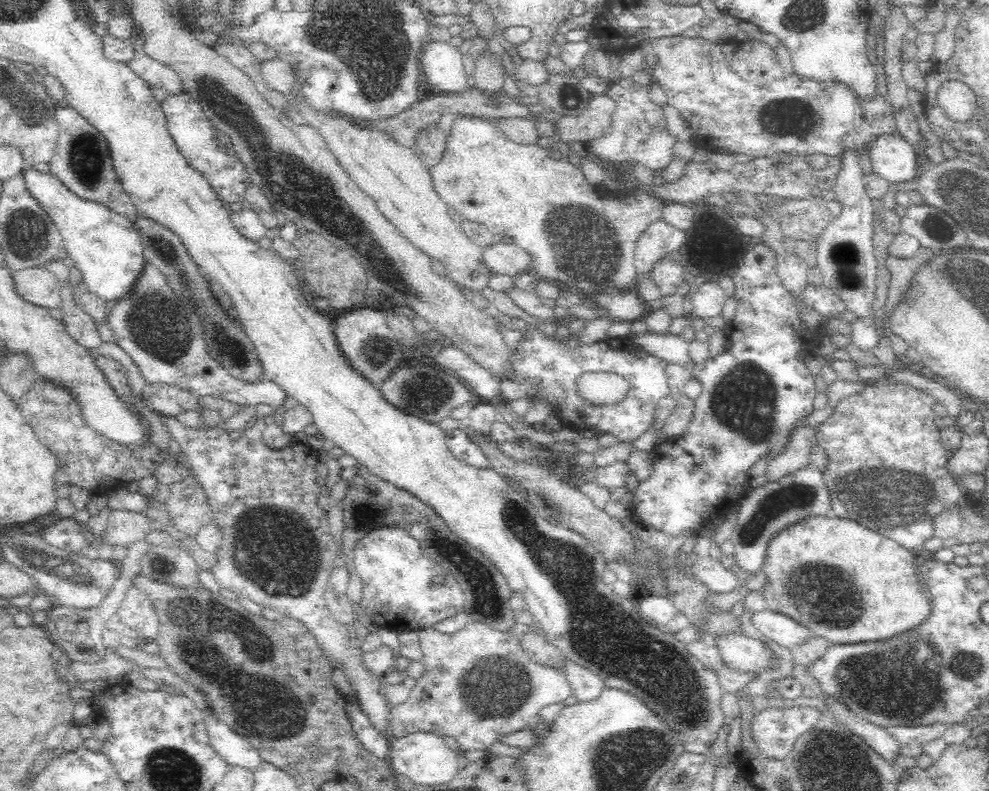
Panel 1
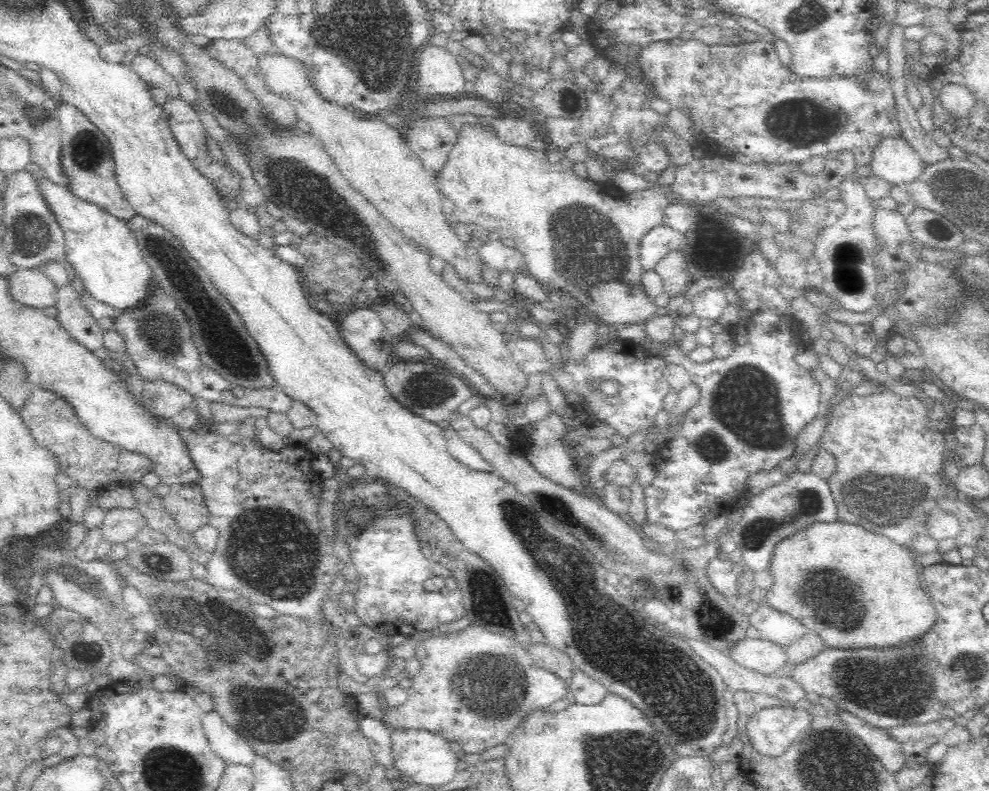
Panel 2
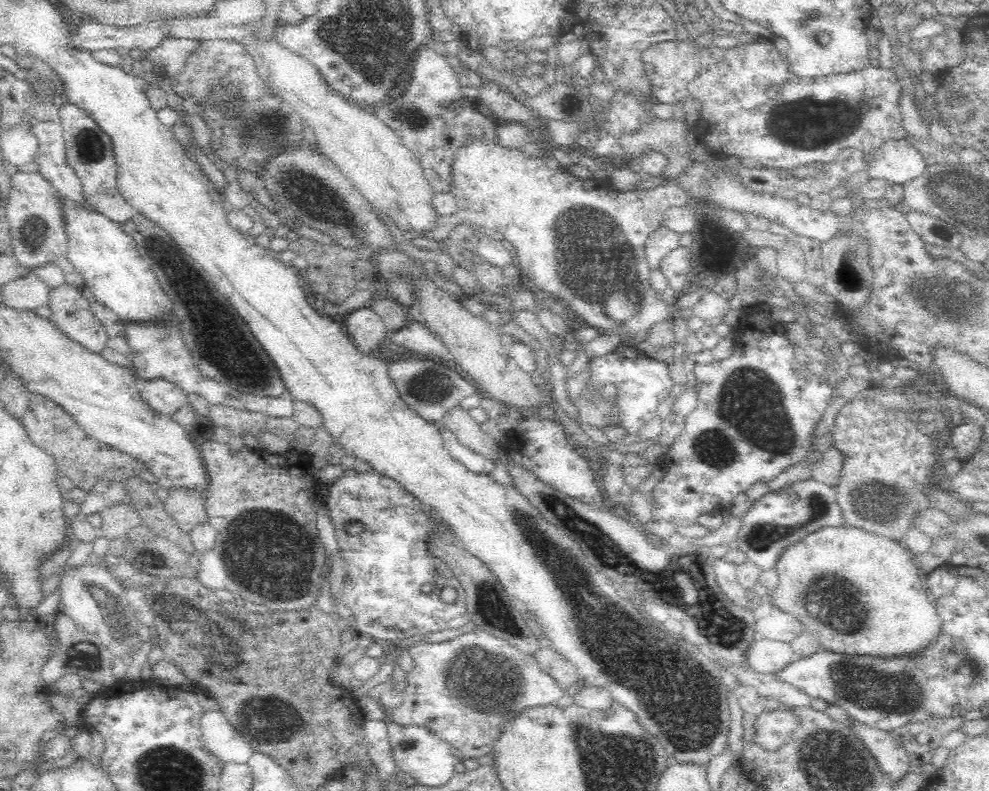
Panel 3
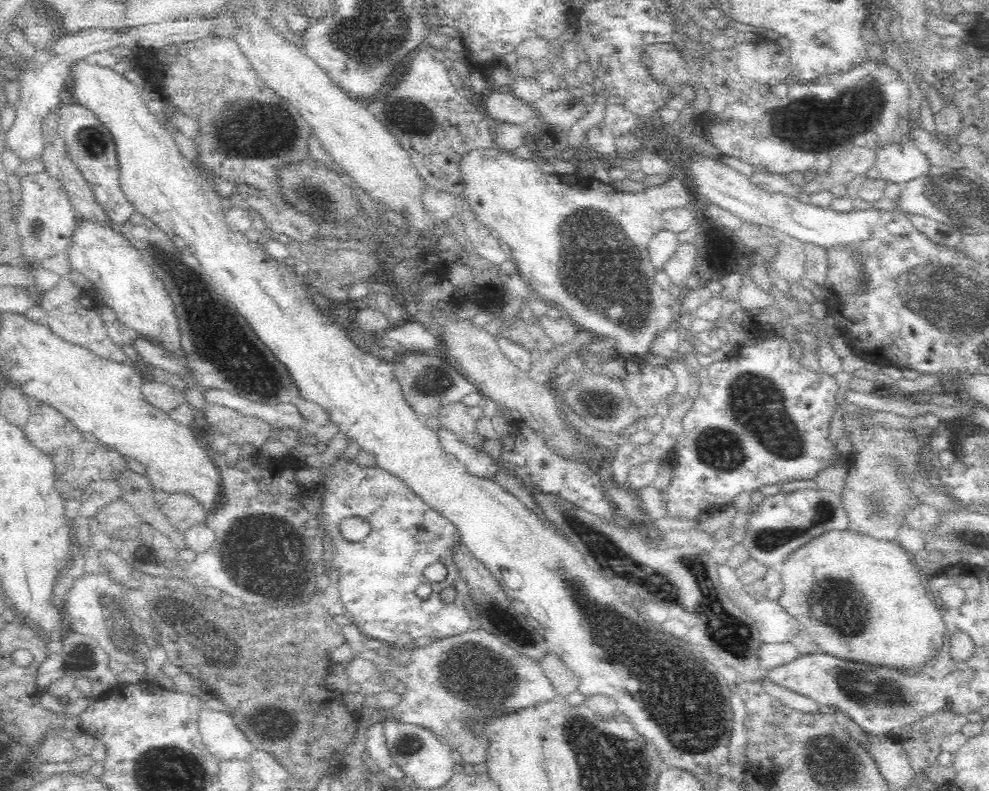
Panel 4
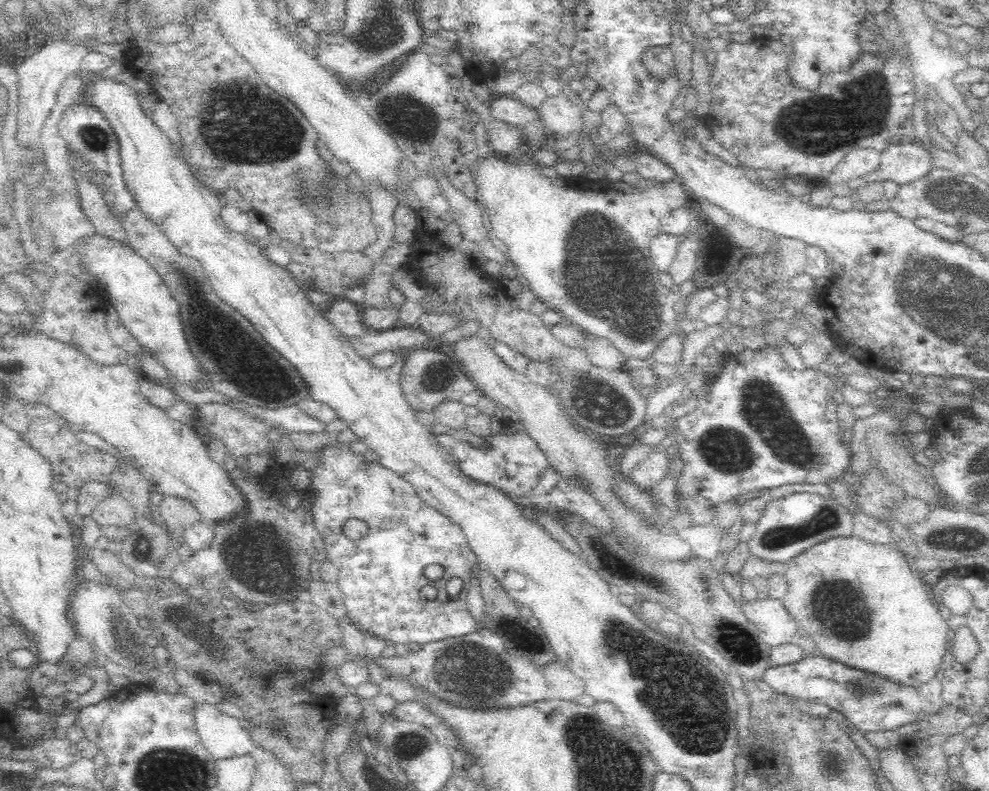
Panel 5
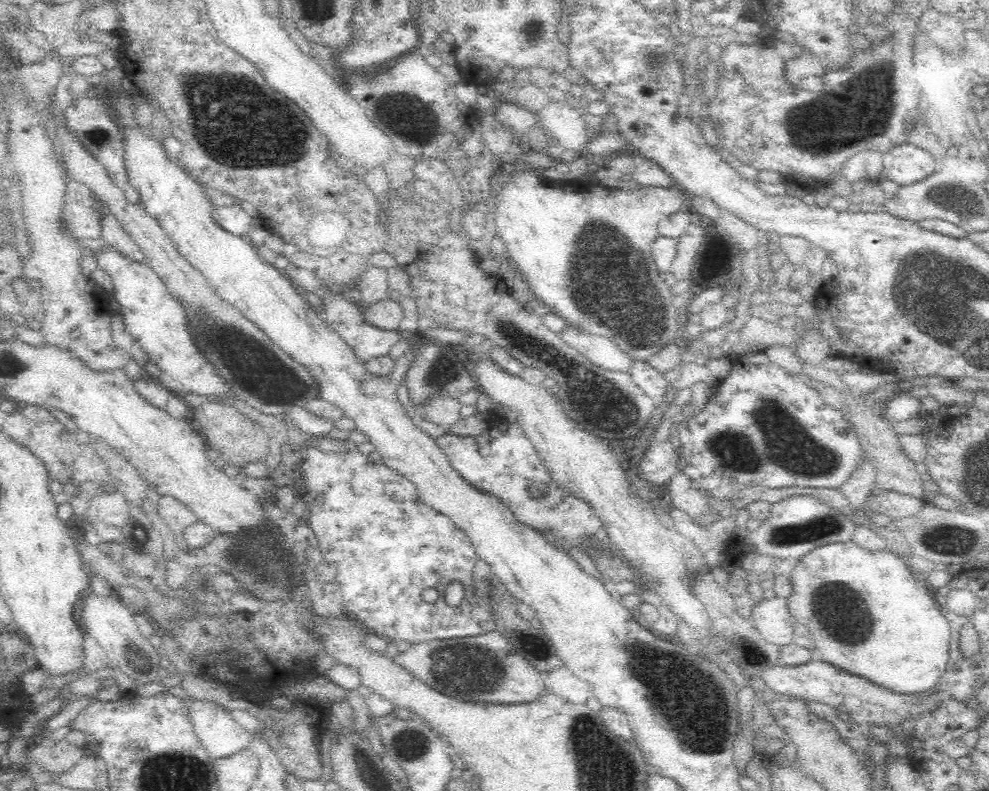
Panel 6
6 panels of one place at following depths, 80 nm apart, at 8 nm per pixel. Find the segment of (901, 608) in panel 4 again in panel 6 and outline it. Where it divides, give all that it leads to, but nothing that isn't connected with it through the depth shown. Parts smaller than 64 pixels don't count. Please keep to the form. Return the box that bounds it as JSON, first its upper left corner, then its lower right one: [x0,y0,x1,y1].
[786,542,952,697]

